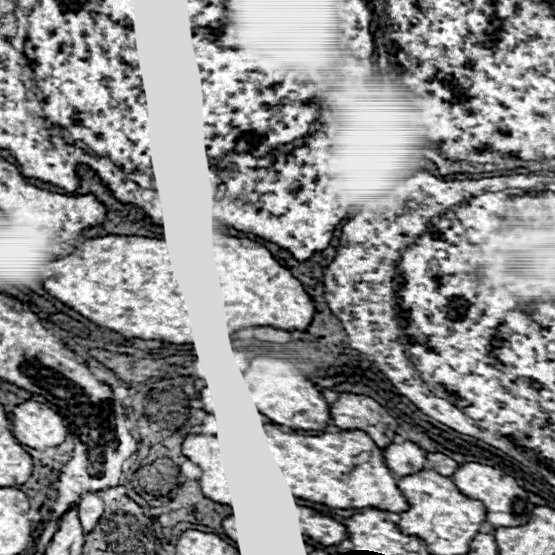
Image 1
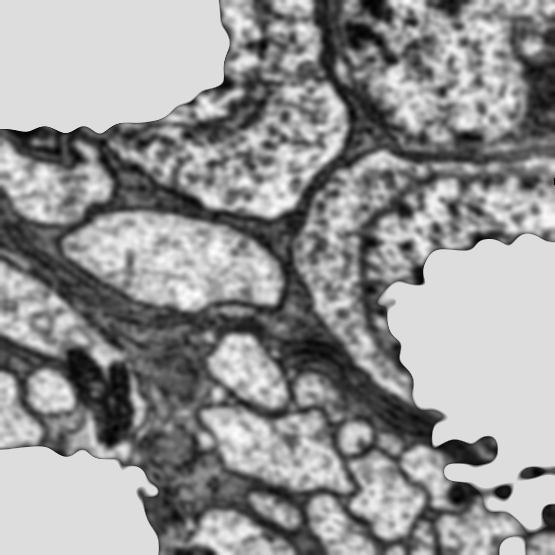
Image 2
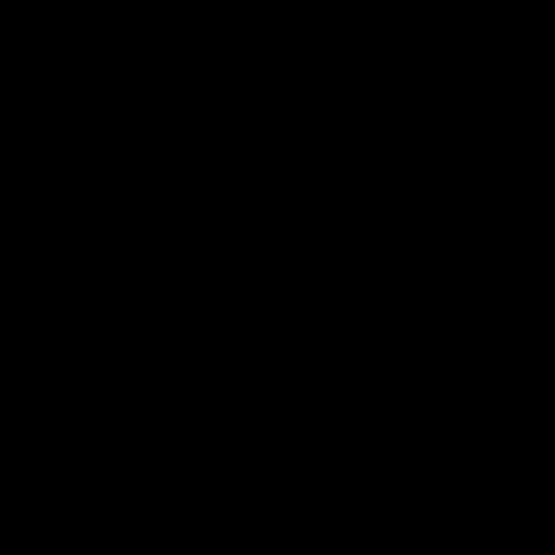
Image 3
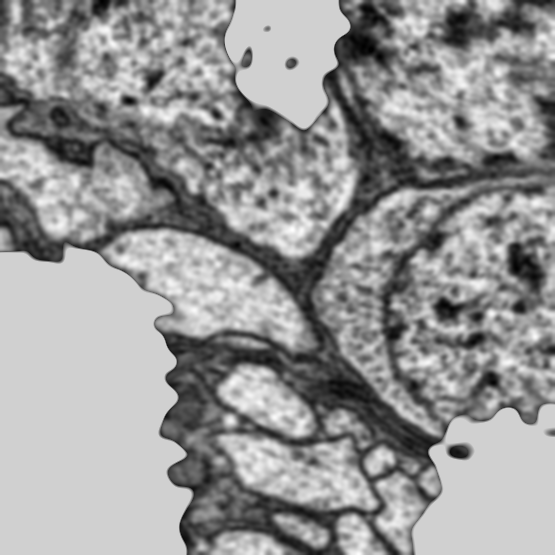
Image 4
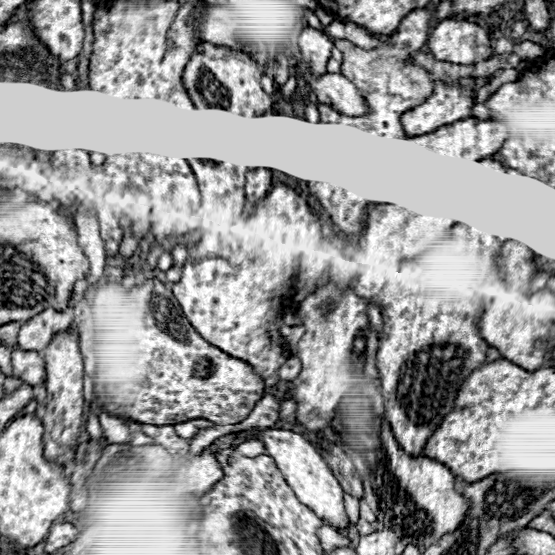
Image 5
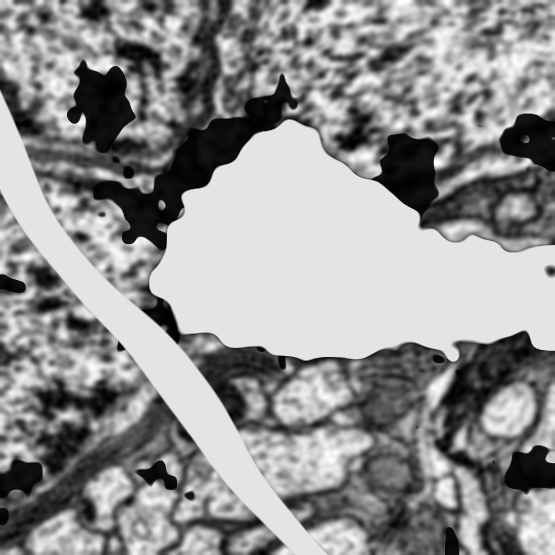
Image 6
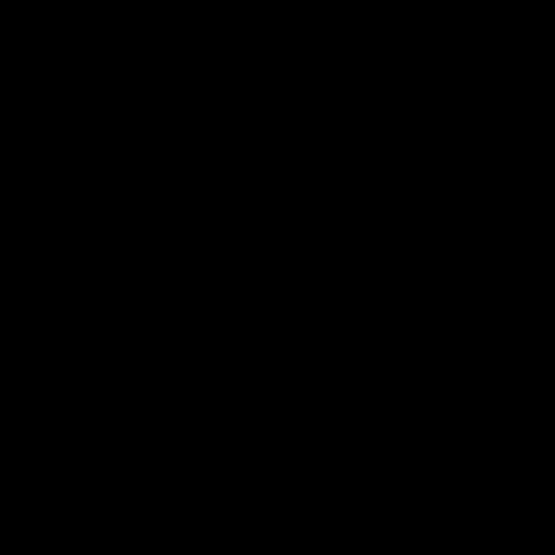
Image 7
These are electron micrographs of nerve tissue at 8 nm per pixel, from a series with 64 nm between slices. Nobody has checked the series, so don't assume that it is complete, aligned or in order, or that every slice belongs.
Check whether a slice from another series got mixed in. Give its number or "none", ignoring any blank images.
5

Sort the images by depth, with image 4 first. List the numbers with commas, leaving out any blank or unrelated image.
4, 2, 1, 6

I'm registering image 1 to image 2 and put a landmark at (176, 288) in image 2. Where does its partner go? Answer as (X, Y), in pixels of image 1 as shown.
(173, 319)

